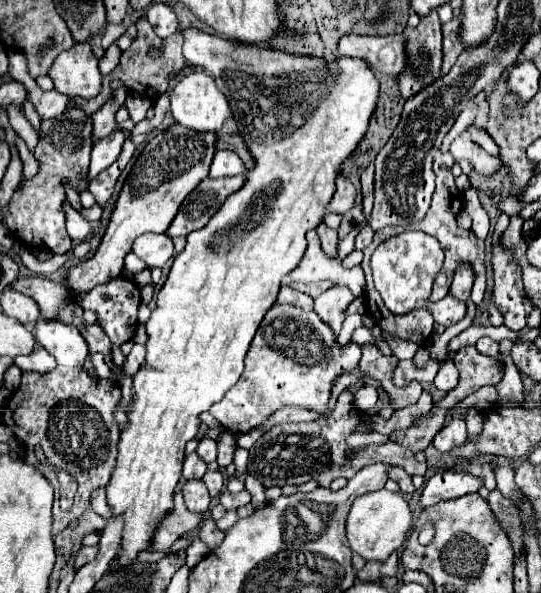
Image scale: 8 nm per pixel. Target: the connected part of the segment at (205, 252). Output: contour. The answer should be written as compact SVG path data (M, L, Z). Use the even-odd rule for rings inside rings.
M187 30L183 32L185 36L185 44L183 44L183 56L188 65L199 66L201 70L205 70L207 74L213 76L217 88L227 96L229 104L231 104L231 112L233 118L237 122L237 130L243 138L243 142L247 144L251 156L253 156L253 166L247 170L245 174L245 184L243 188L239 188L237 192L233 192L225 202L223 208L217 210L217 214L211 216L211 220L201 228L201 230L193 230L187 236L187 246L175 256L171 272L157 296L157 308L151 312L151 318L147 322L147 358L145 358L145 366L139 368L139 372L133 376L133 392L135 392L135 402L131 404L131 412L129 416L129 426L125 430L121 430L121 440L119 440L119 456L117 456L117 466L113 470L111 482L107 486L107 502L113 508L113 514L123 514L125 516L125 530L123 530L123 542L121 542L121 554L119 554L119 564L125 566L129 560L133 560L137 556L137 552L147 550L149 548L149 540L153 536L155 524L173 508L173 492L175 486L181 478L181 464L183 464L183 450L185 444L189 440L195 438L197 430L199 430L199 416L201 412L209 410L215 402L219 402L227 390L239 380L241 372L243 372L243 360L245 354L249 350L249 344L265 316L265 312L275 304L277 300L277 292L281 288L281 278L287 276L293 268L297 268L297 264L301 262L301 256L305 254L307 248L307 240L305 240L305 232L309 228L317 228L317 224L323 222L323 214L327 210L327 204L333 198L333 190L335 190L335 180L341 172L341 166L347 158L351 158L351 154L355 152L359 140L365 136L369 122L373 118L373 112L377 110L377 100L379 100L379 80L375 78L373 70L369 68L369 64L363 58L349 58L349 56L341 56L335 58L333 62L327 62L323 58L313 58L313 56L291 56L289 52L281 52L281 50L273 50L273 48L259 48L259 46L245 46L245 44L231 44L219 36L211 36L199 30Z

